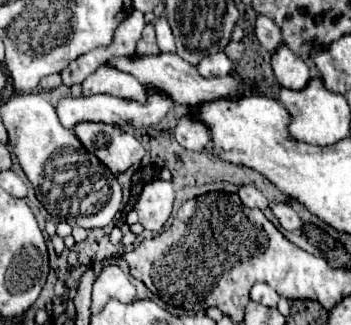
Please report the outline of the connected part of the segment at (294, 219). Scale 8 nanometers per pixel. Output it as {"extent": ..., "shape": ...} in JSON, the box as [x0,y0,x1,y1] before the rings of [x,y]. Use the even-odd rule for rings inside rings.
{"extent":[273,204,303,230],"shape":[[[275,204],[273,206],[273,214],[277,216],[277,220],[279,220],[279,224],[285,228],[285,230],[299,230],[301,226],[303,226],[303,222],[301,222],[301,218],[297,216],[297,212],[291,208],[291,206],[287,206],[287,204]]]}

